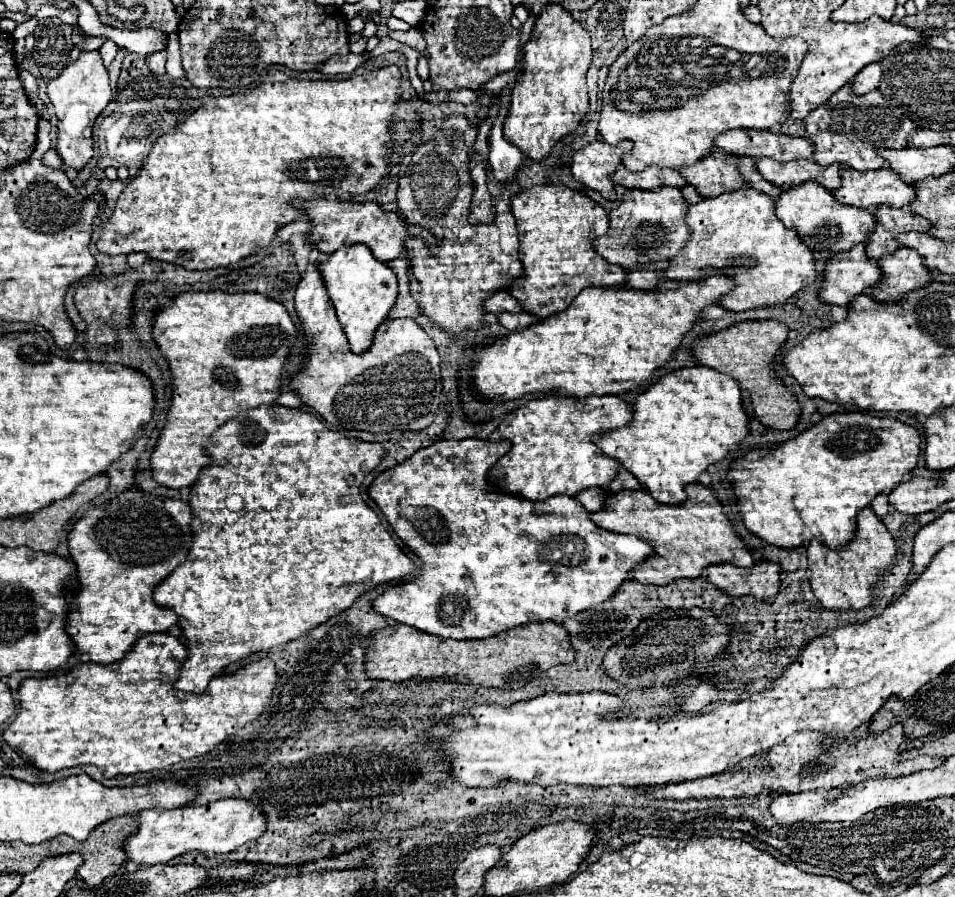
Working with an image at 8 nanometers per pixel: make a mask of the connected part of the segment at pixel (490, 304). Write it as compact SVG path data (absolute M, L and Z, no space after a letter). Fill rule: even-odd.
M498 290L498 292L492 294L490 298L486 298L484 310L496 314L496 312L504 312L504 310L506 310L506 312L520 312L522 308L520 308L520 304L518 304L506 290Z

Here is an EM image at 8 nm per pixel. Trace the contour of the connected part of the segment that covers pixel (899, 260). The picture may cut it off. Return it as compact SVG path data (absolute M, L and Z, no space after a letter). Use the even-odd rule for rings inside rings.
M898 248L894 254L886 254L878 262L882 266L882 282L874 286L874 298L896 302L906 292L916 290L930 282L930 272L924 268L922 258L916 250Z

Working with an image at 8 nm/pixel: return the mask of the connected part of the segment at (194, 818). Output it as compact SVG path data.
M222 798L206 806L184 806L174 810L150 808L138 814L140 830L126 840L128 860L140 862L142 866L166 864L168 860L188 852L232 852L238 846L256 840L266 830L266 814L260 804L246 798Z

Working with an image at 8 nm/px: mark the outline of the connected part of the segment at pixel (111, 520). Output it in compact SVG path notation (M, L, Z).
M122 492L114 500L104 506L94 506L82 514L80 520L68 530L68 550L70 560L76 564L76 578L64 582L64 590L70 596L70 610L66 618L66 630L80 652L86 652L92 662L110 664L122 658L132 644L142 634L150 632L166 632L170 626L178 624L178 616L160 608L152 600L154 588L166 578L178 564L186 560L190 550L192 532L190 532L192 510L186 502L172 498L156 498L144 492L136 492L136 496L126 496Z

